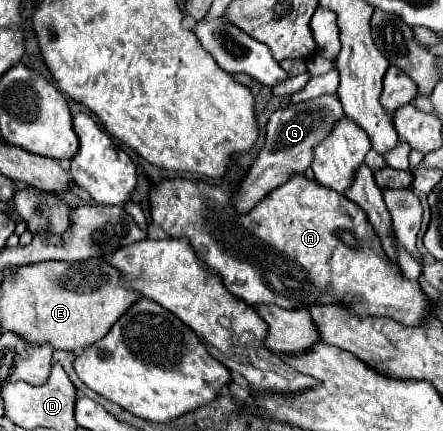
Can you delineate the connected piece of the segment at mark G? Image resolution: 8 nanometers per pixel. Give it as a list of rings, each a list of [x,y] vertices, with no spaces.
[[[336,93],[322,95],[304,103],[288,105],[286,109],[278,109],[270,115],[266,125],[266,141],[258,153],[258,159],[250,167],[248,175],[240,183],[240,193],[234,201],[240,213],[250,211],[270,189],[282,185],[292,173],[304,173],[314,159],[314,145],[320,145],[334,125],[344,117],[342,103]]]

